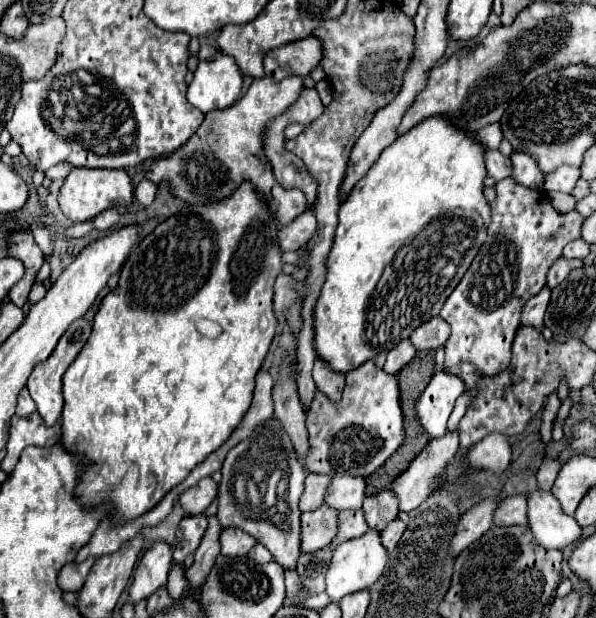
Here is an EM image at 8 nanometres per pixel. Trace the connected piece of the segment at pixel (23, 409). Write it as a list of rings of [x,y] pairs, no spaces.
[[[22,389],[22,391],[20,391],[20,395],[18,395],[16,415],[20,415],[20,417],[28,417],[28,415],[30,415],[30,413],[34,413],[34,411],[36,411],[36,405],[34,405],[34,401],[32,401],[32,397],[30,397],[28,389]]]

